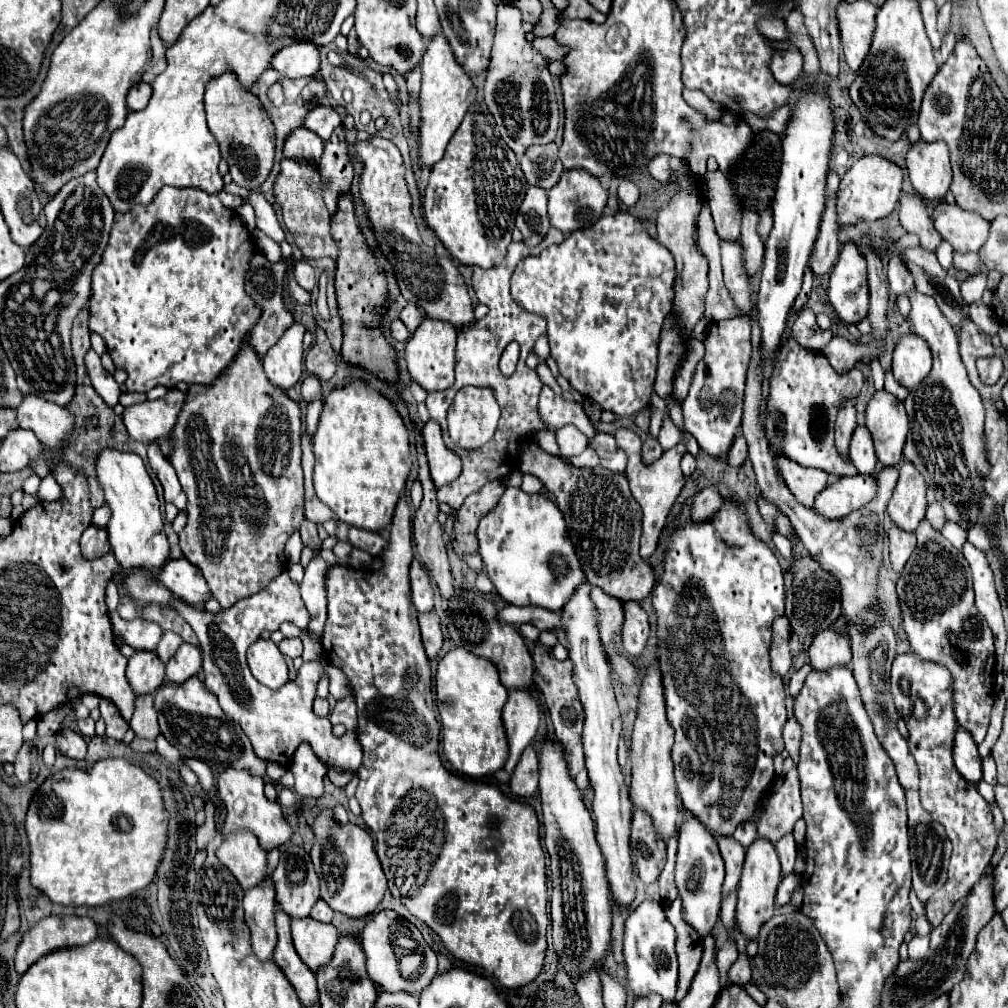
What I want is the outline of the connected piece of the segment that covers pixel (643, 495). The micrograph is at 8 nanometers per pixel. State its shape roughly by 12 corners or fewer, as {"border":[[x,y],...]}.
{"border":[[619,429],[627,479],[643,511],[641,557],[659,543],[683,485],[683,443],[645,465],[641,441]]}

